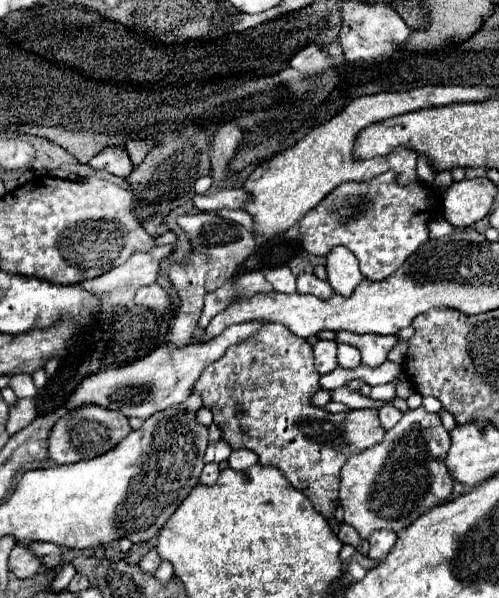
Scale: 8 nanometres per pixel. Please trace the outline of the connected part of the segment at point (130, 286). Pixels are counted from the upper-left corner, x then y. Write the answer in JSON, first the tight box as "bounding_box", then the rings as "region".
{"bounding_box":[80,245,174,305],"region":[[[162,245],[150,253],[134,253],[124,265],[92,279],[82,281],[80,287],[96,295],[106,295],[112,305],[128,305],[138,287],[152,285],[158,279],[160,263],[174,253],[174,245]]]}

